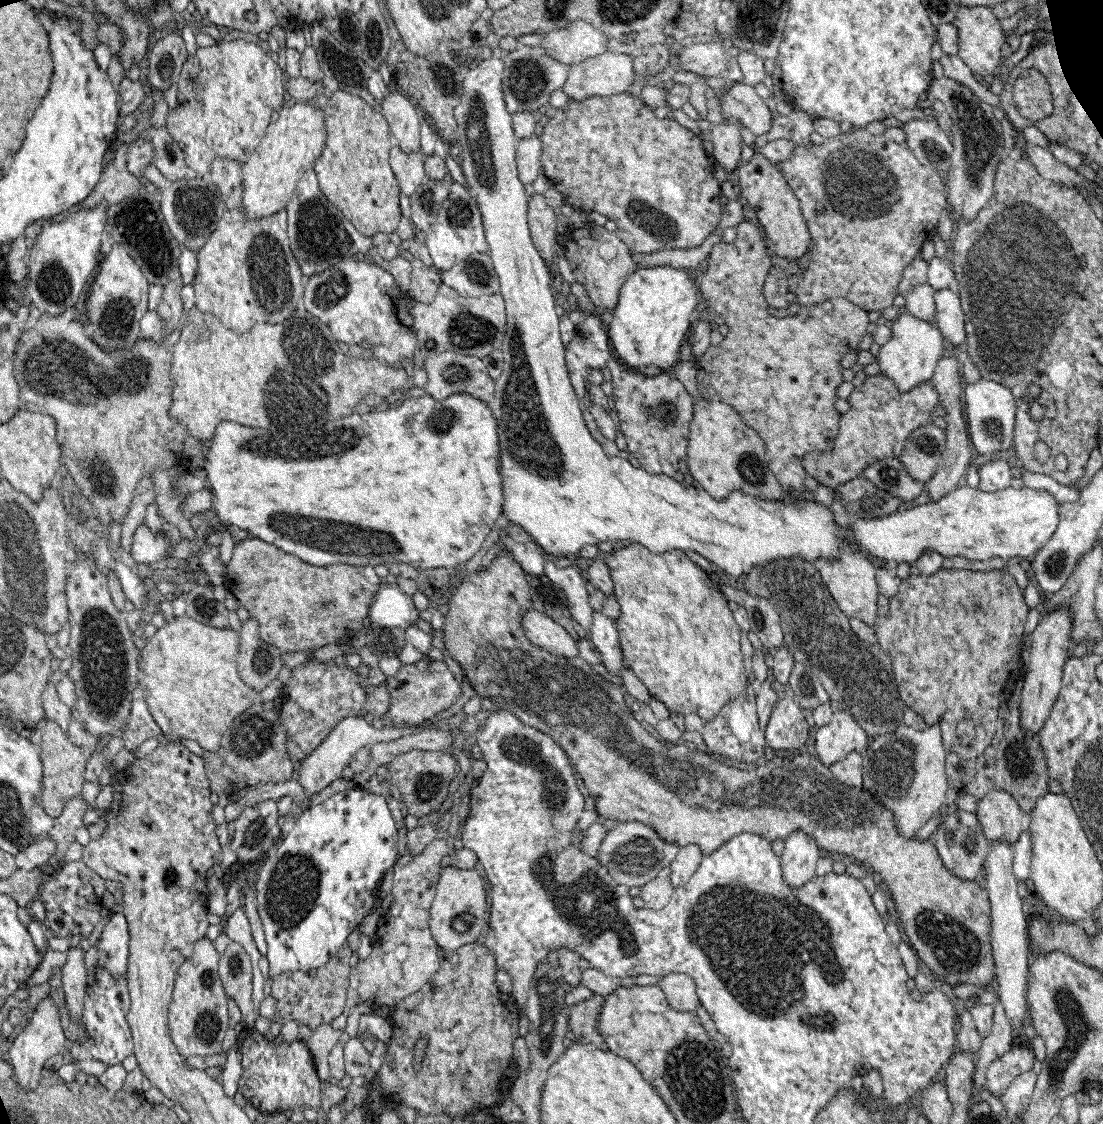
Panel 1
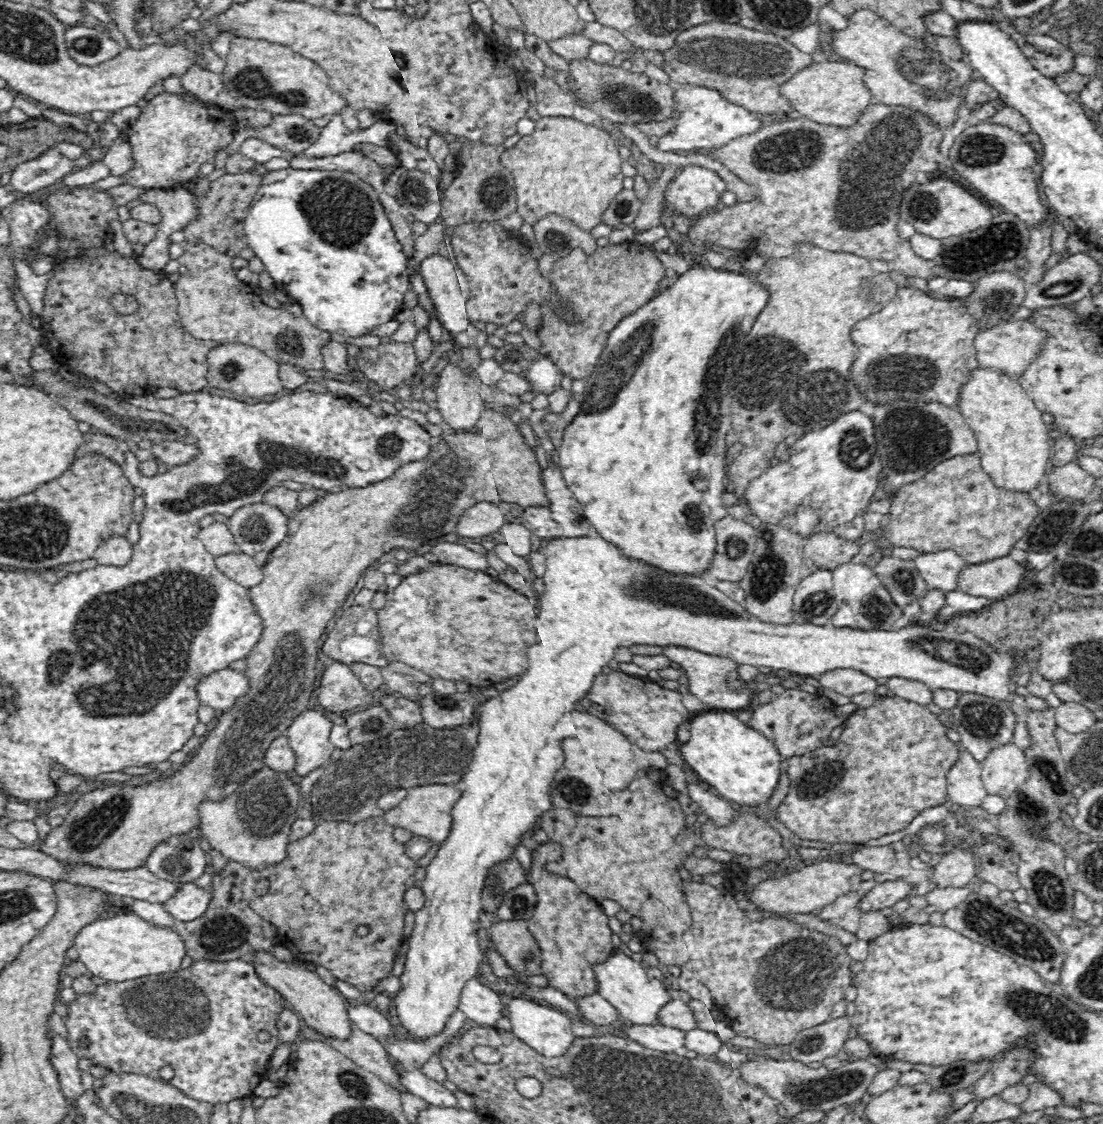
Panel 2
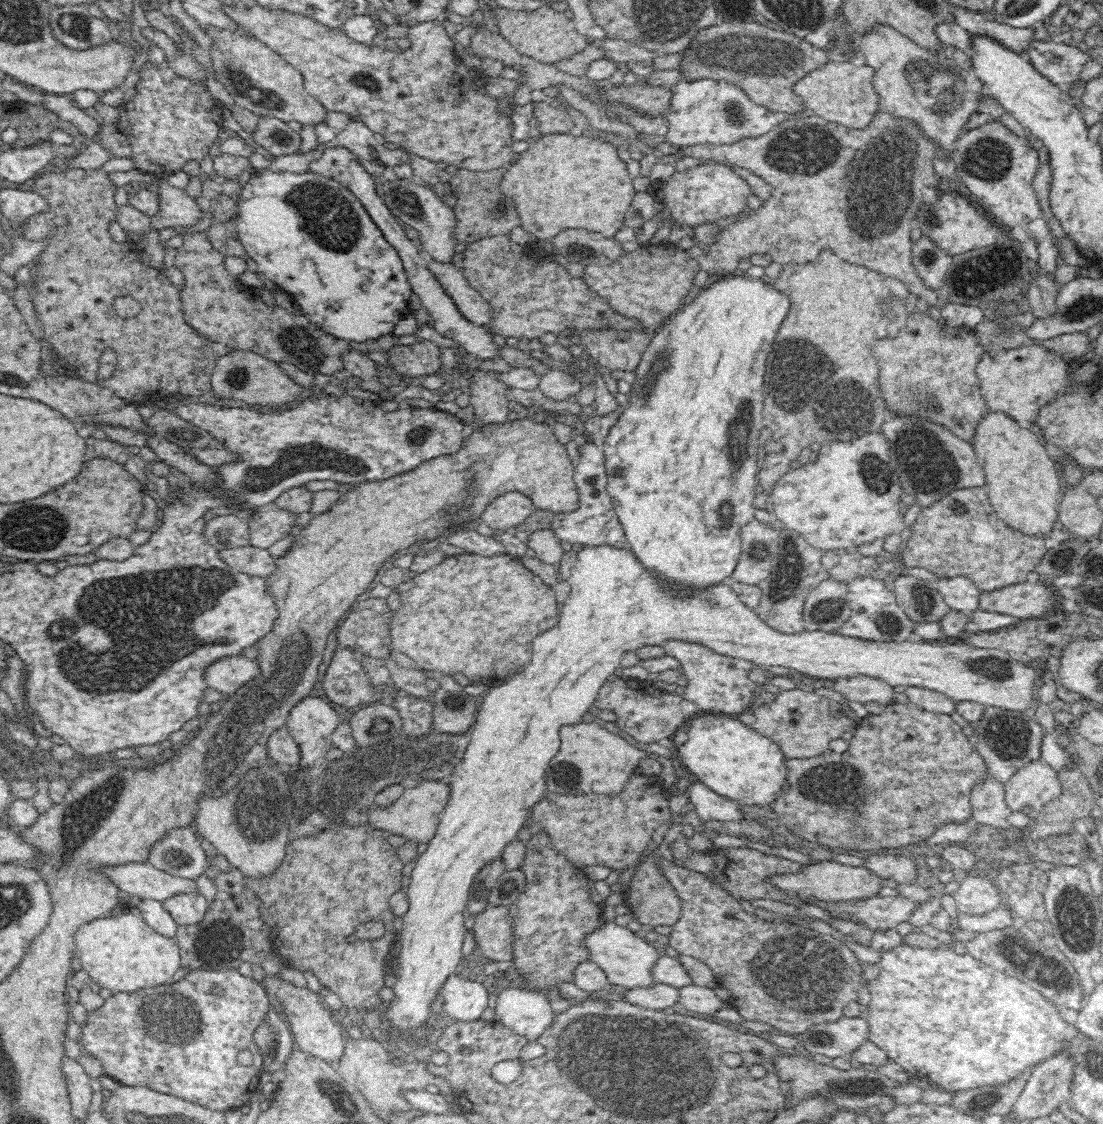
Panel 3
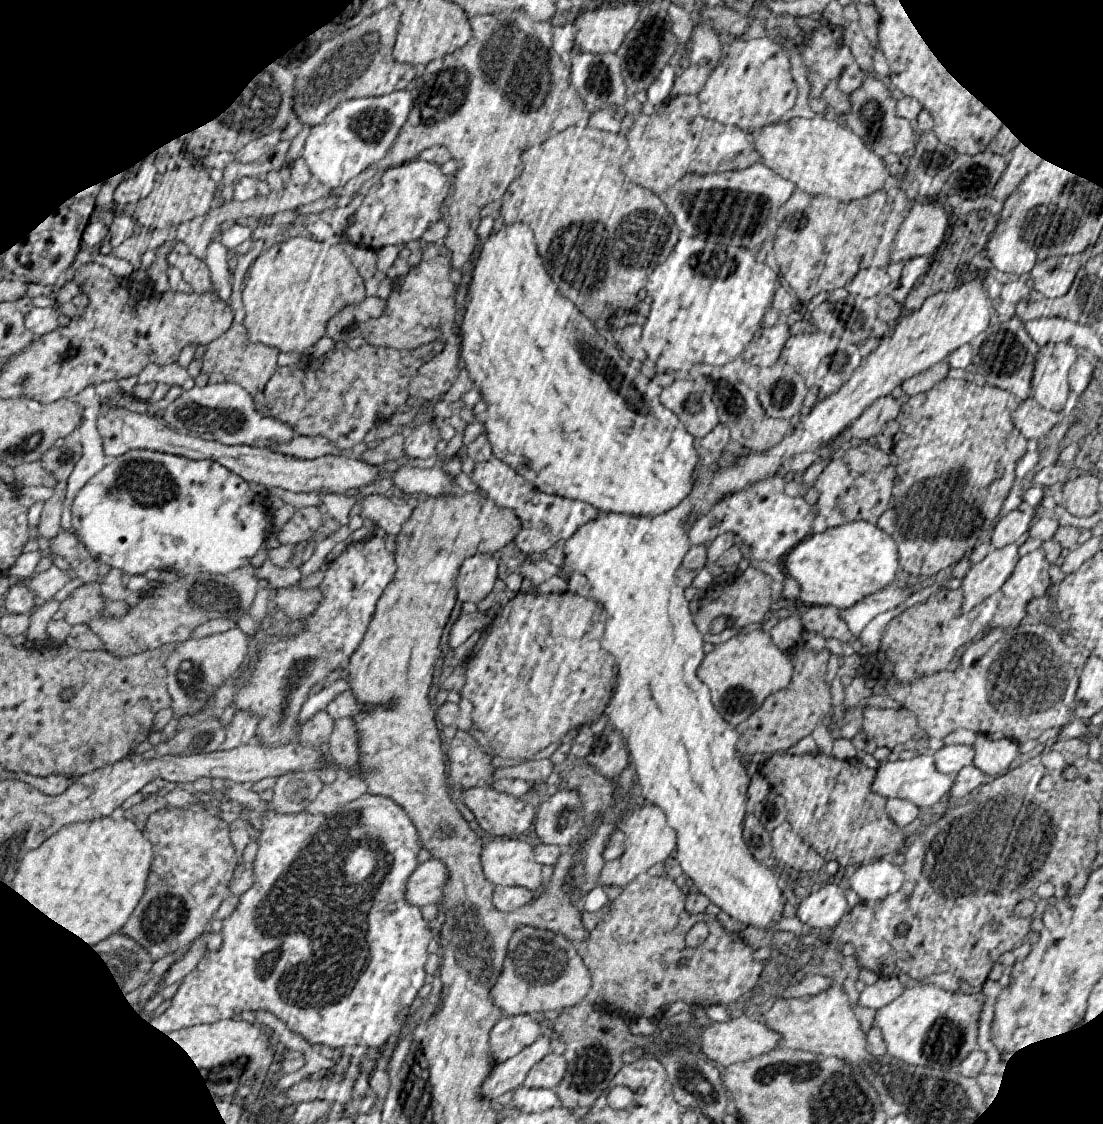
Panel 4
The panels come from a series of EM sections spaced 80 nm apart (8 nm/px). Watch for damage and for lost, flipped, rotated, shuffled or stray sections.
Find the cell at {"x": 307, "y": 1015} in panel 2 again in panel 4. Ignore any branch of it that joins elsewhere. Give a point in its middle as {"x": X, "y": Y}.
{"x": 727, "y": 1043}

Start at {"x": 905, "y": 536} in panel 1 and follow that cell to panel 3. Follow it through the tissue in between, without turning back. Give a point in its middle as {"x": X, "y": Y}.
{"x": 612, "y": 607}

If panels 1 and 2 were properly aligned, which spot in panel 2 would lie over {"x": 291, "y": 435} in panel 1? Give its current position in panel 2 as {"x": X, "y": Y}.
{"x": 732, "y": 359}

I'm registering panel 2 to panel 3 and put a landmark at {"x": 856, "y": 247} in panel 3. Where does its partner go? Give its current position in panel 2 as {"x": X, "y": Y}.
{"x": 841, "y": 239}

